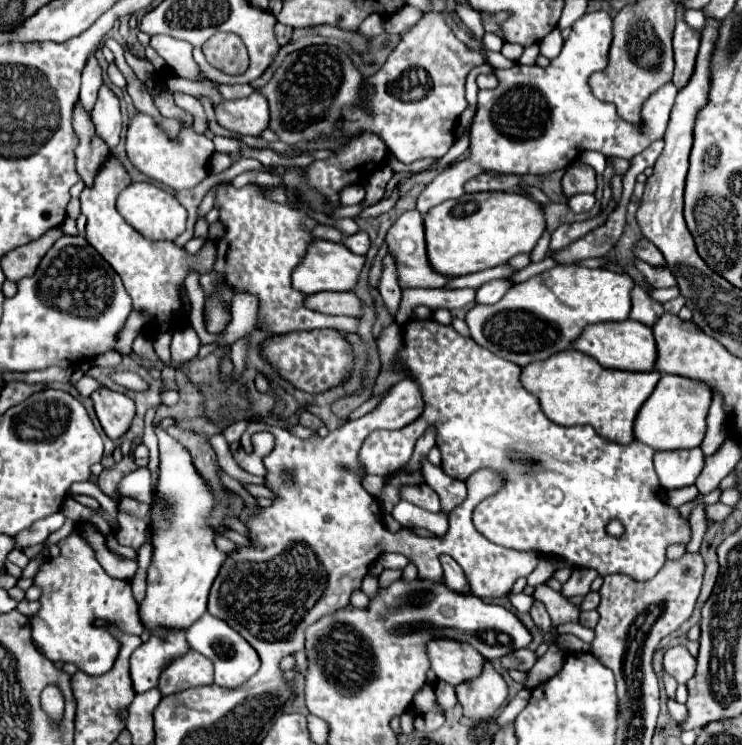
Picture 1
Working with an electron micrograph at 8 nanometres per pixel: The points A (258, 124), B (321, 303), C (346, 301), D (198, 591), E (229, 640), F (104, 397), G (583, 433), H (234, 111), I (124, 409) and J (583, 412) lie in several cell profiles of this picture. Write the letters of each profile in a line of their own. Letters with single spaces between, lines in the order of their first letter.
A H
B C
D
E
F I
G
J

